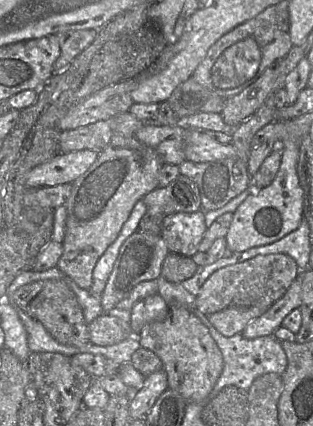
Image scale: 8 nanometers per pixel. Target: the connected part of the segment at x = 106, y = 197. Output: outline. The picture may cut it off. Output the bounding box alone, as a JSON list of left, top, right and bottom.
[56,111,164,290]

